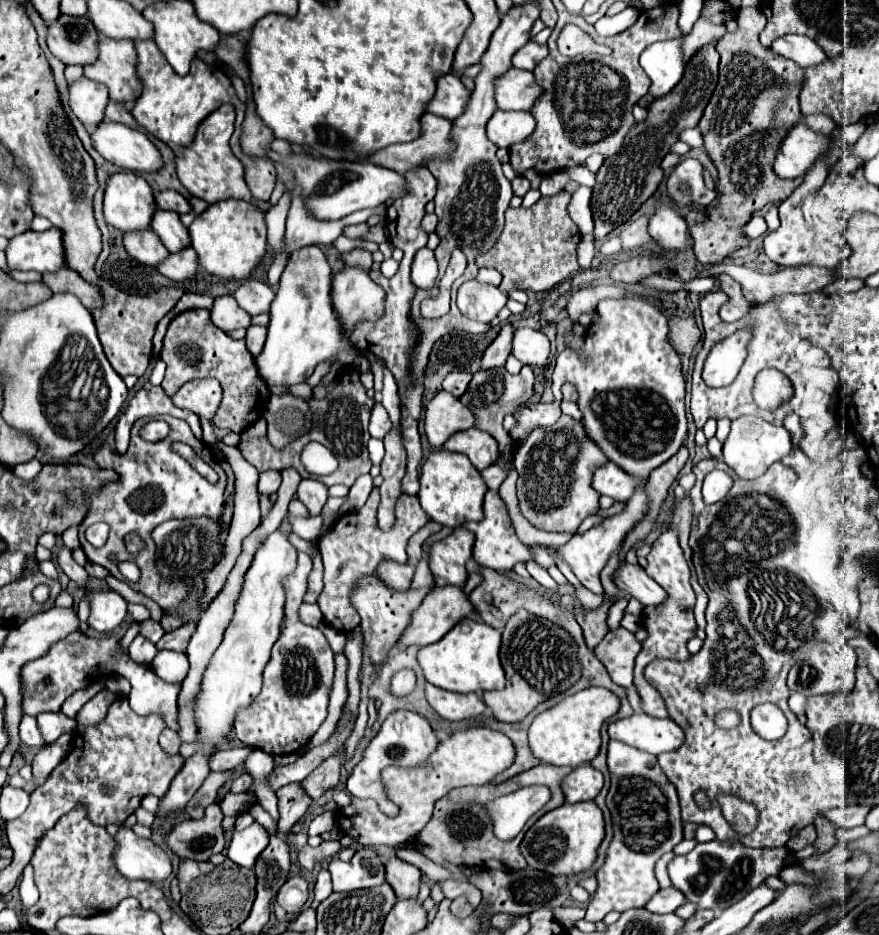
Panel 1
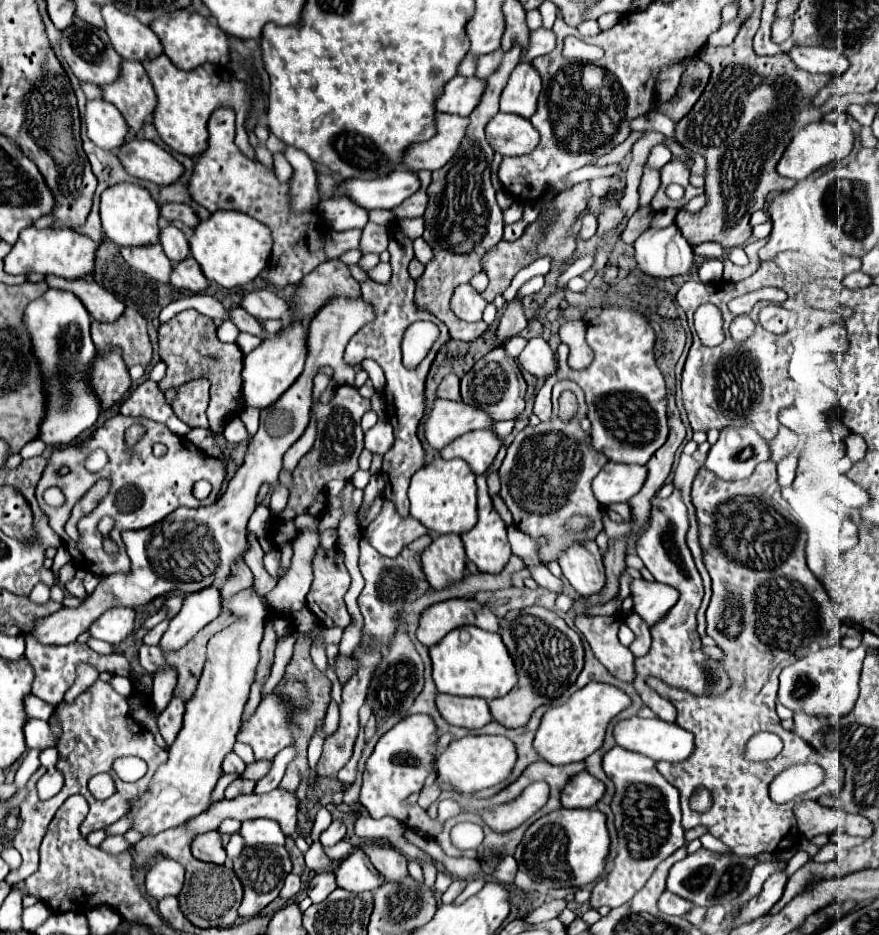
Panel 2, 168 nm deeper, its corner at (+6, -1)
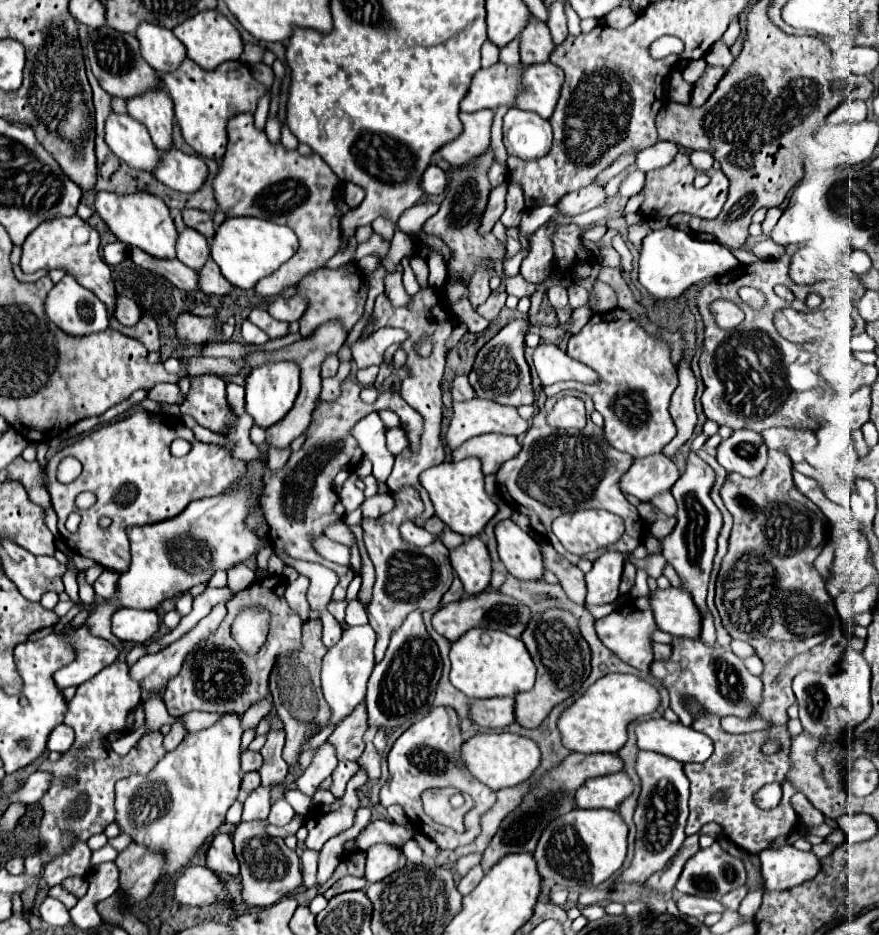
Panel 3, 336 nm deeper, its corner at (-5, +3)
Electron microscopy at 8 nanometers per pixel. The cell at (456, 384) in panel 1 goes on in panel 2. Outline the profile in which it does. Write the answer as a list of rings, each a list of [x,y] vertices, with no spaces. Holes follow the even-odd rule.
[[[453,374],[445,376],[445,380],[439,384],[437,396],[445,398],[445,400],[461,400],[461,396],[459,396],[459,378],[453,376]]]

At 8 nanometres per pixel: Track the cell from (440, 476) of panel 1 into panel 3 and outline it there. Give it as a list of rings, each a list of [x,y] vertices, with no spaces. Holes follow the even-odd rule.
[[[464,458],[460,462],[442,462],[440,466],[428,468],[420,474],[420,484],[430,494],[434,504],[434,514],[454,532],[464,538],[478,536],[488,520],[496,514],[496,504],[484,492],[484,474],[480,470],[478,458]]]

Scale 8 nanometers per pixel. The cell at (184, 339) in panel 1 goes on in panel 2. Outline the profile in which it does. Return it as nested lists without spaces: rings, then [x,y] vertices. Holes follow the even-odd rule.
[[[185,310],[173,320],[159,326],[159,356],[167,364],[167,374],[159,382],[161,392],[171,386],[181,386],[183,382],[207,378],[211,382],[211,414],[209,424],[213,432],[221,432],[223,424],[231,414],[243,410],[241,404],[241,370],[243,352],[237,344],[225,344],[215,334],[215,324],[211,318],[199,314],[197,310]]]

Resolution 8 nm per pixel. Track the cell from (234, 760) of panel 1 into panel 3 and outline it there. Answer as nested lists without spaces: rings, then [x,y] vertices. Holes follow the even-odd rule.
[[[244,750],[244,752],[242,752],[242,768],[258,770],[260,764],[262,764],[262,756],[260,756],[260,752],[250,752],[250,750]]]

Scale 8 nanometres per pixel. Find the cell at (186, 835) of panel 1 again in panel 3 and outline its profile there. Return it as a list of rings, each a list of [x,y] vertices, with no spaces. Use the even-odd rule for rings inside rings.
[[[216,834],[208,852],[206,852],[206,866],[218,874],[238,876],[238,860],[234,854],[232,838],[228,834]]]

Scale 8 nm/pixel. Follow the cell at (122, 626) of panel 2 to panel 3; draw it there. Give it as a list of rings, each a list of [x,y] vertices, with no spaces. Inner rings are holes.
[[[120,608],[112,616],[112,634],[124,642],[144,644],[158,630],[158,614],[154,610]]]

